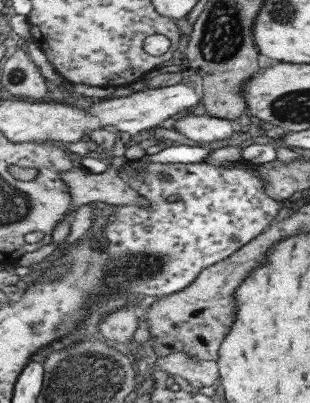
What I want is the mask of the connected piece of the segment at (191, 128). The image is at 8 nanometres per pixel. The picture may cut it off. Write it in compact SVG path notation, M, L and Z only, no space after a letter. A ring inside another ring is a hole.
M186 113L173 123L173 130L196 142L218 142L232 134L229 120L204 113Z

